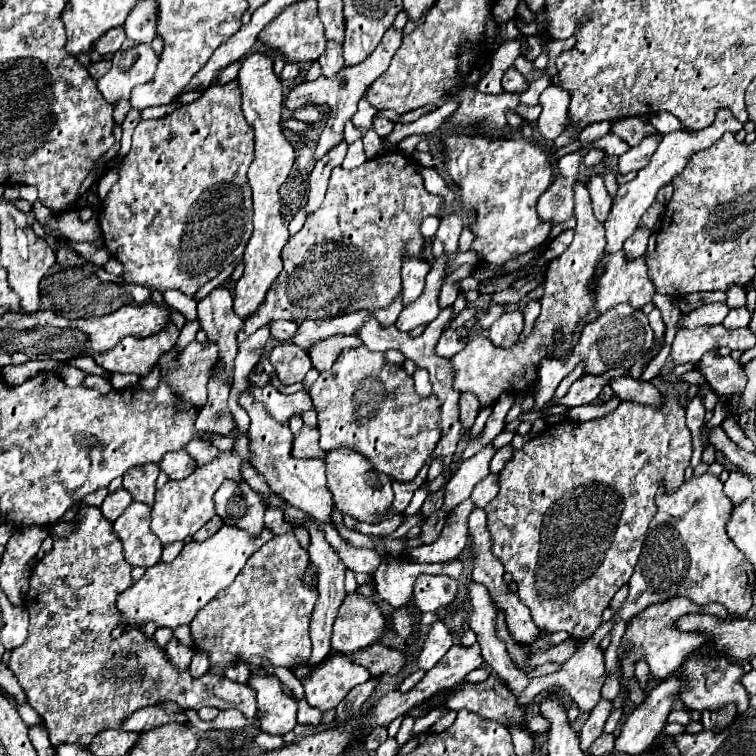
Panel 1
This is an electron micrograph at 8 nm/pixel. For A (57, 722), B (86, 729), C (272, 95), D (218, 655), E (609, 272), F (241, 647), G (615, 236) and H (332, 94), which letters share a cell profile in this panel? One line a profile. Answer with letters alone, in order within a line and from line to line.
A B
C
D F
E
G
H

